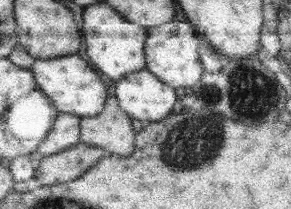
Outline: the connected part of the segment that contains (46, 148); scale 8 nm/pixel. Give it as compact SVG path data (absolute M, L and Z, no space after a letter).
M61 112L51 135L31 156L39 167L45 157L62 153L83 142L83 117Z

